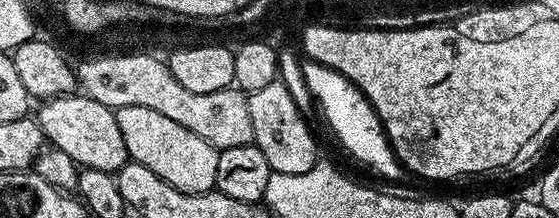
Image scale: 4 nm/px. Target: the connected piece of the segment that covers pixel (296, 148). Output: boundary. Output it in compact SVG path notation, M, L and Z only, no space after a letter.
M278 80L267 84L267 88L259 88L254 94L248 95L249 111L251 112L251 128L253 129L253 142L267 156L267 164L275 174L302 174L311 167L316 166L319 161L317 155L317 142L293 99L292 89L283 81Z

